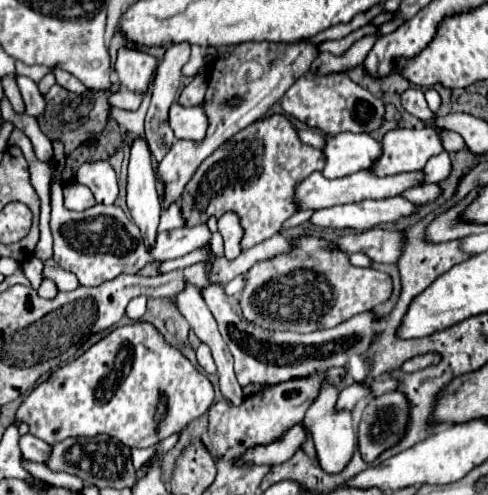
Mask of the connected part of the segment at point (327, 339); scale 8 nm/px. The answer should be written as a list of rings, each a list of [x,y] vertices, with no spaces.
[[[208,284],[200,290],[208,310],[218,322],[218,330],[228,344],[232,356],[234,356],[234,372],[238,378],[238,384],[280,384],[294,378],[310,376],[312,372],[326,370],[330,366],[344,366],[352,354],[366,354],[366,350],[376,342],[378,338],[378,318],[372,310],[362,312],[344,324],[338,324],[336,328],[328,330],[316,330],[310,334],[296,334],[296,332],[272,332],[264,330],[258,324],[252,324],[240,316],[238,298],[226,296],[222,286]]]

